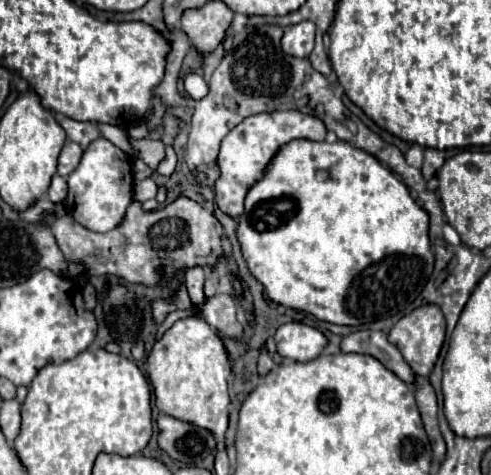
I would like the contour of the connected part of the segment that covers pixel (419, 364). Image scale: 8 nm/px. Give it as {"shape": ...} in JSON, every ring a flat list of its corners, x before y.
{"shape":[[435,305,417,307,413,313,405,315,403,319,399,319,395,323,395,327,389,331,389,341,399,347,403,359,407,361,407,365,413,369,415,375,427,377,431,373,431,369,439,357,439,351,443,347,443,341,445,341,445,319,443,319,441,309]]}

